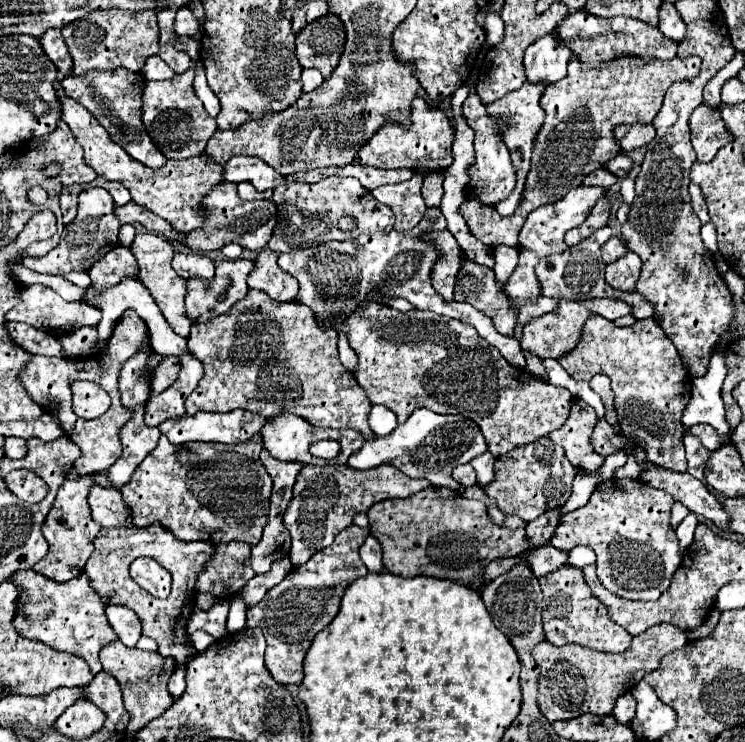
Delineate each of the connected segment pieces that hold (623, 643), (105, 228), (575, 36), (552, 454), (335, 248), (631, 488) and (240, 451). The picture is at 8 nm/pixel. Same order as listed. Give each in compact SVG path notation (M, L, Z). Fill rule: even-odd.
M561 566L555 572L539 578L539 584L543 590L543 630L549 642L553 642L555 646L575 642L599 652L625 652L625 648L629 648L629 632L617 628L617 624L609 620L605 608L601 608L597 600L593 600L593 594L589 592L589 586L585 584L579 568Z
M89 188L79 194L79 206L77 216L71 224L63 228L59 244L41 258L25 258L23 266L35 270L35 272L47 272L47 274L67 274L67 272L87 272L97 260L105 256L105 252L119 246L119 228L121 222L117 216L113 216L115 202L111 194L103 188Z
M579 10L575 14L569 14L557 28L555 28L555 36L559 42L563 42L573 56L577 56L579 60L585 62L609 62L613 58L623 58L623 56L637 56L643 62L647 60L669 60L675 56L677 46L673 44L673 40L665 40L665 36L661 36L659 28L653 28L641 20L633 20L633 18L597 18L591 16L585 10Z
M539 438L531 444L519 446L509 454L495 460L495 480L485 486L489 498L497 500L503 514L521 516L525 522L535 520L543 512L563 506L571 496L571 482L577 476L577 468L565 458L561 446L553 444L549 438Z
M431 208L425 212L423 220L417 224L417 228L409 232L391 230L389 234L361 234L355 240L345 242L325 242L319 246L293 250L279 256L279 268L299 282L299 294L297 302L309 306L317 318L317 324L325 330L327 326L337 330L333 324L343 322L349 314L357 312L365 302L375 300L373 290L379 290L387 298L405 298L409 300L417 310L431 310L447 318L457 318L465 324L471 324L481 338L485 338L491 346L495 346L501 356L515 368L525 368L525 356L521 352L521 346L515 338L501 336L495 328L489 316L479 312L477 308L469 304L457 304L457 302L445 302L437 292L431 288L429 272L439 256L435 248L431 248L429 242L421 240L419 234L423 230L441 230L445 228L445 216L441 216L439 208Z
M613 478L607 480L605 484L599 484L593 490L587 506L561 516L553 532L551 544L563 552L569 552L581 544L591 546L597 554L597 576L609 592L625 600L657 600L665 592L665 588L669 588L675 570L681 566L677 536L669 522L671 506L673 506L673 498L665 490L651 488L641 480Z
M255 434L250 440L247 440L245 444L181 444L181 448L169 444L169 440L165 440L165 436L159 438L155 450L137 466L137 470L133 472L131 480L127 482L127 486L121 488L121 494L125 498L125 502L131 506L133 510L133 526L137 528L145 528L153 522L159 522L165 530L169 530L173 536L177 536L177 540L183 540L183 542L195 542L195 540L205 540L205 542L211 542L211 544L229 544L231 540L235 542L247 542L249 546L255 546L259 540L261 540L261 534L263 534L263 528L267 524L267 518L269 518L269 498L271 498L271 476L267 474L267 470L263 468L261 460L259 460L259 452L263 448L263 442L261 442L261 435Z

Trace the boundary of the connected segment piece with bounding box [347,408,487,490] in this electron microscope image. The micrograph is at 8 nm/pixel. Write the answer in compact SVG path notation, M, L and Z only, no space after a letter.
M417 410L405 424L399 424L391 434L365 442L349 458L349 466L357 470L377 468L377 464L393 464L409 478L425 478L433 486L443 486L449 490L459 490L461 484L453 480L453 468L471 462L475 456L487 450L487 442L479 432L477 424L465 416L443 416L431 410Z

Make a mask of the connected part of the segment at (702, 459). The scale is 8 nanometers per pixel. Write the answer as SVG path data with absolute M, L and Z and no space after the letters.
M685 436L683 443L688 465L687 472L693 474L697 480L700 480L708 487L703 470L705 470L707 458L711 456L711 450L707 450L707 448L705 448L697 438L693 438L693 436Z

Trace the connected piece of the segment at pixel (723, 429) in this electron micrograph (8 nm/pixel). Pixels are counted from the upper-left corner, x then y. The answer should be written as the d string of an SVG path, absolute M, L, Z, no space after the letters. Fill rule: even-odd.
M719 350L711 356L711 366L705 374L705 378L693 380L693 396L691 404L685 410L683 424L695 426L695 424L709 424L715 428L715 432L721 438L721 446L729 444L729 424L725 420L725 408L721 400L721 386L727 376L727 364L725 364L725 350Z

